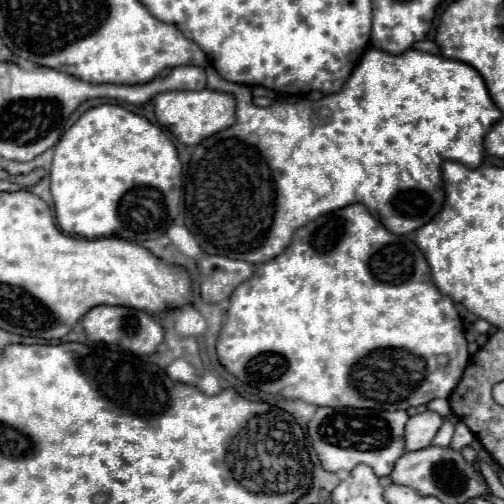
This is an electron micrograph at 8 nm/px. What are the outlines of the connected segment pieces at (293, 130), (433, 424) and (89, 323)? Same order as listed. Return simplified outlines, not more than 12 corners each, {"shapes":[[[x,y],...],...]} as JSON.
{"shapes":[[[370,49],[186,171],[206,253],[274,259],[362,203],[396,235],[502,117],[474,67]],[[424,411],[408,419],[406,451],[430,445],[442,419]],[[112,305],[82,317],[90,341],[150,355],[162,343],[146,311]]]}

